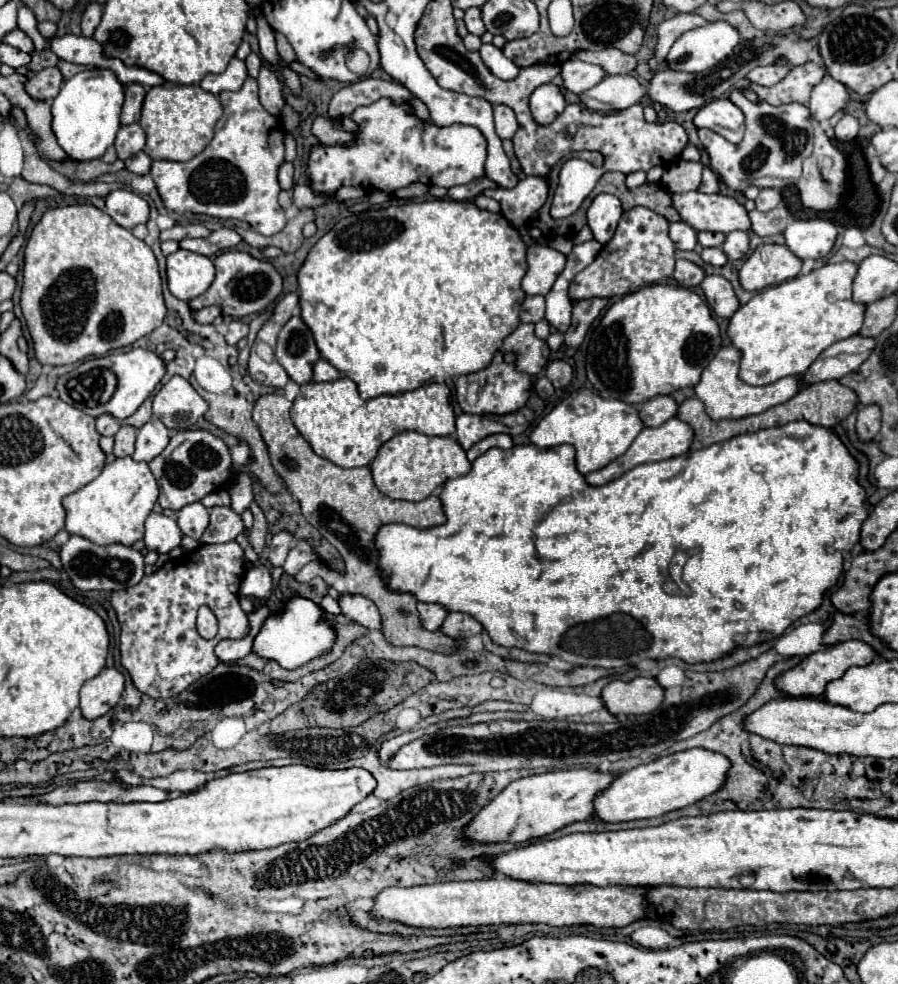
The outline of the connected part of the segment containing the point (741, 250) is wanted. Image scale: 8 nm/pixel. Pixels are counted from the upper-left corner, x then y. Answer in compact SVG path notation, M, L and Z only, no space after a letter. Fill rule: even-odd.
M730 232L726 234L726 242L722 244L722 250L730 260L744 258L748 248L750 248L750 238L746 232Z

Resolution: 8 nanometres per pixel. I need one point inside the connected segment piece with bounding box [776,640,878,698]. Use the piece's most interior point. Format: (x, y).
(810, 678)

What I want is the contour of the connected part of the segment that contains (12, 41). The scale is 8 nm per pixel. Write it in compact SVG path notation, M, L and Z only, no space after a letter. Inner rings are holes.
M18 28L12 30L12 32L8 32L8 34L2 38L2 42L4 42L4 44L10 44L10 46L22 50L22 52L28 52L28 54L34 50L32 40L30 40L22 30L18 30Z

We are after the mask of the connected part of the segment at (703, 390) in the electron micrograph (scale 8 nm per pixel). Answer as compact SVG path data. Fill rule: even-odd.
M724 346L716 352L716 356L710 360L710 364L704 368L702 372L702 380L698 382L698 386L694 388L696 396L704 402L706 412L710 414L712 420L722 420L722 418L744 418L744 416L752 416L752 414L760 414L772 406L784 404L788 402L800 388L800 376L786 376L780 378L778 382L774 382L772 386L750 386L746 384L740 376L740 358L742 352L738 352L738 348L734 346Z

